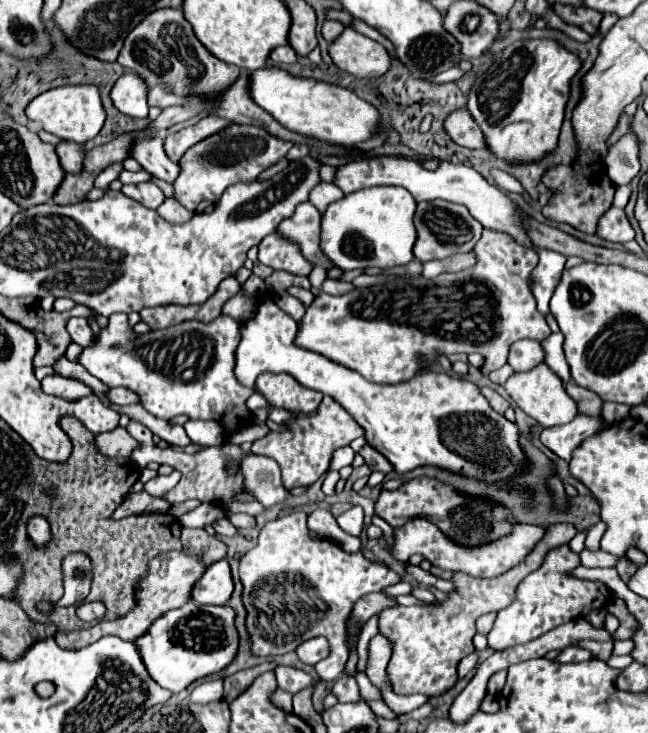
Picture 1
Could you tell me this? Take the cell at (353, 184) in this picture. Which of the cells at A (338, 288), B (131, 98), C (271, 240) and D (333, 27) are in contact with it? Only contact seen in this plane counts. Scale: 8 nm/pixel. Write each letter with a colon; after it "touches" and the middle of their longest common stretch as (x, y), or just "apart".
A: apart
B: apart
C: apart
D: apart

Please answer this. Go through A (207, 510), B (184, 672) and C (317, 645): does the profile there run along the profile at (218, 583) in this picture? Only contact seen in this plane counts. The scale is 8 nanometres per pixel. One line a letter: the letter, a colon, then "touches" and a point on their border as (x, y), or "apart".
A: apart
B: touches (208, 604)
C: apart

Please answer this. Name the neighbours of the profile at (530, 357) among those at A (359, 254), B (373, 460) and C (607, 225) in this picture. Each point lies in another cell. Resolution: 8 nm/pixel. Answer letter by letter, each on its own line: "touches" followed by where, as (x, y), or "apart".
A: apart
B: apart
C: apart

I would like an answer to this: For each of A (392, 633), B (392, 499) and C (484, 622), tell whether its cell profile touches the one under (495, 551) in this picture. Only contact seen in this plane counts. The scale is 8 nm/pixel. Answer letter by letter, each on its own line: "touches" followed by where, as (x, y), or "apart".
A: touches (508, 569)
B: touches (450, 537)
C: apart

